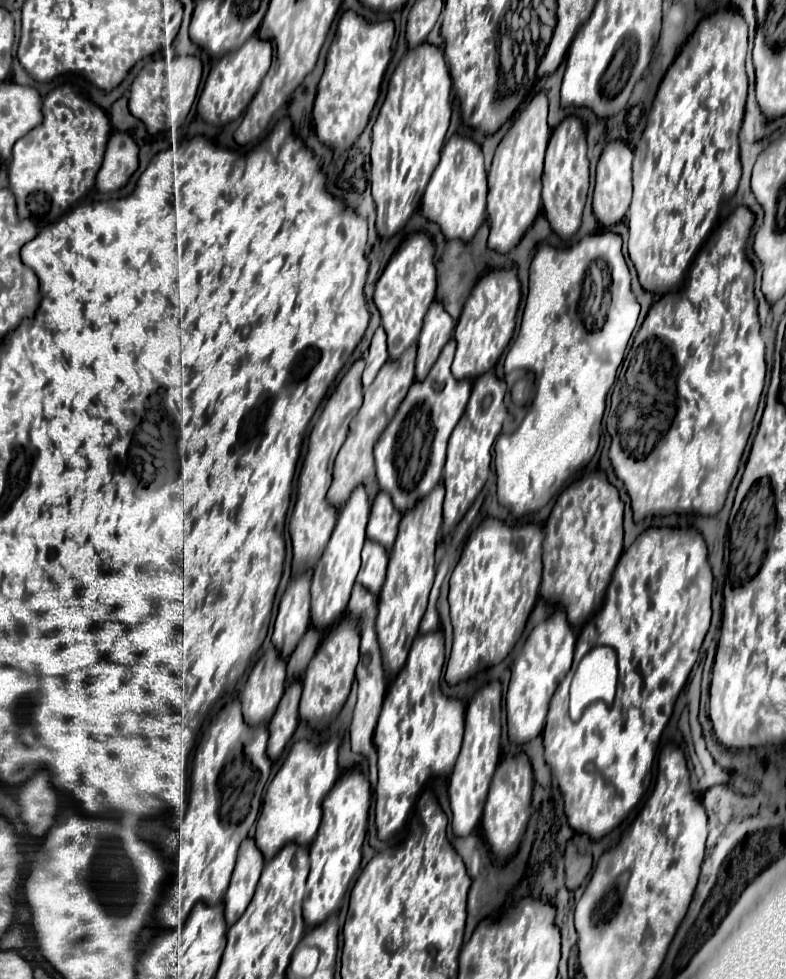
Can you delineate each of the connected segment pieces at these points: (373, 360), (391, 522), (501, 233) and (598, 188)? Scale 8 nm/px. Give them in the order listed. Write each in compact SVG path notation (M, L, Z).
M378 326L378 330L374 332L372 344L370 344L370 352L366 356L366 368L362 374L362 384L370 386L372 380L376 378L378 370L382 368L382 364L388 360L388 350L386 350L386 332L382 326Z
M378 492L372 510L370 510L370 520L366 528L366 536L378 544L382 544L386 550L392 550L396 532L398 532L398 522L400 522L400 512L394 508L390 494Z
M536 92L532 100L518 112L514 124L500 140L492 166L488 172L488 220L490 220L490 238L488 246L496 252L508 252L516 242L524 236L526 228L536 220L542 212L540 200L540 176L544 164L544 150L550 138L550 126L546 122L548 116L548 98L546 92Z
M624 140L606 142L598 166L596 166L596 186L594 186L594 214L602 226L612 226L620 222L630 206L632 196L632 150Z

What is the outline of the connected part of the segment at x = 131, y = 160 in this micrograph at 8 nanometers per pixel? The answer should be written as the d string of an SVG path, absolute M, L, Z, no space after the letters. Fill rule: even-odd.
M114 130L110 134L104 162L96 174L95 189L101 193L110 193L122 188L128 178L138 168L138 144L128 132Z

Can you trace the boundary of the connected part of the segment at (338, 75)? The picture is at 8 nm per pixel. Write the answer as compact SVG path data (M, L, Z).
M346 10L338 20L338 28L330 44L326 68L314 100L314 130L318 138L334 150L336 158L356 142L368 124L368 118L378 100L382 76L392 58L392 38L392 20L366 22L352 10Z

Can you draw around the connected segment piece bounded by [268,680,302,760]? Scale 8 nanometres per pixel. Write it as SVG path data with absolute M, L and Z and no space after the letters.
M300 680L290 682L290 686L284 690L284 698L280 700L280 706L276 708L276 714L268 722L268 732L270 732L268 756L272 760L278 760L278 756L282 754L284 746L288 744L288 740L292 738L292 734L296 730L300 694L302 694Z

